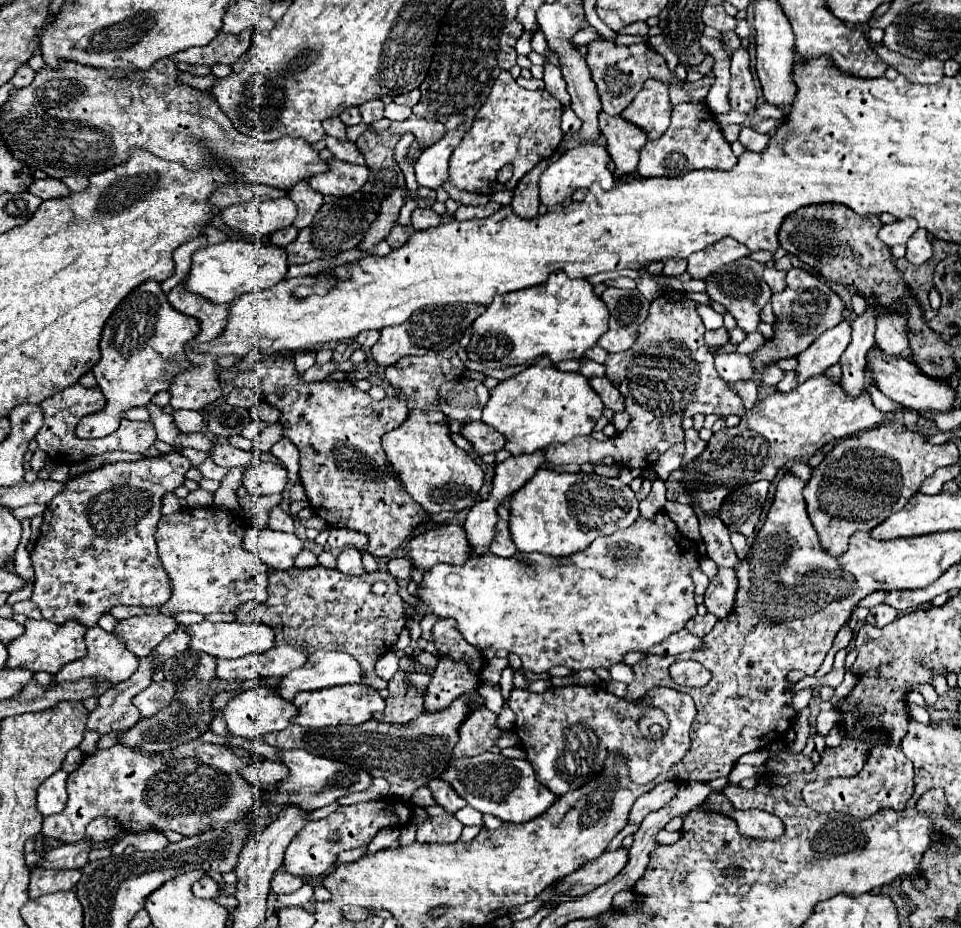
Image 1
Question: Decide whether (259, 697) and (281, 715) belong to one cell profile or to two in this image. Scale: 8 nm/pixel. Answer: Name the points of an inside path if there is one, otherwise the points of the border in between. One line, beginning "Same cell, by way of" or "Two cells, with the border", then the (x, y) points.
Same cell, by way of (269, 706)

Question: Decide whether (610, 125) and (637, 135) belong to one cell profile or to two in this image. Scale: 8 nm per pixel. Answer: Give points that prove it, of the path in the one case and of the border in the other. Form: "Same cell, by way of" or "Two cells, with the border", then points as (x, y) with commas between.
Same cell, by way of (624, 131)

